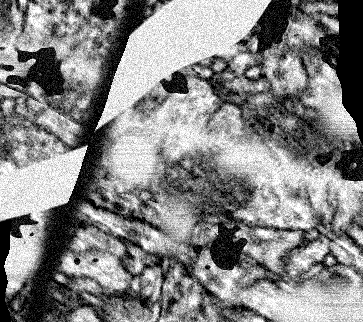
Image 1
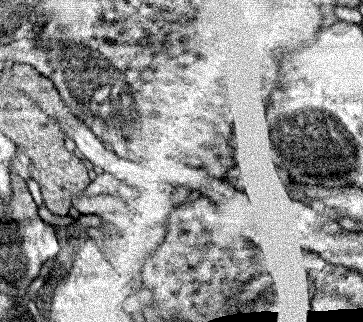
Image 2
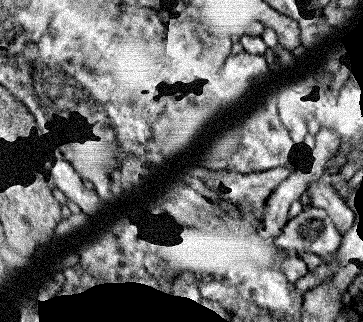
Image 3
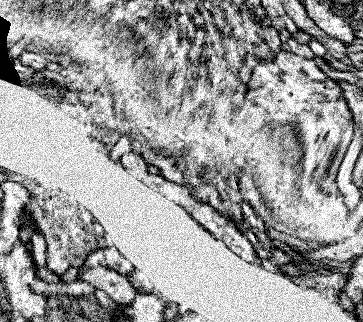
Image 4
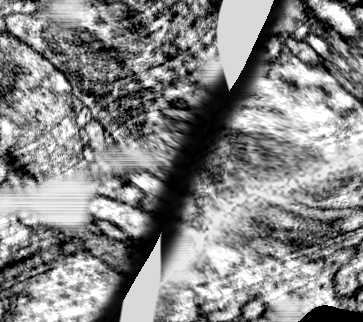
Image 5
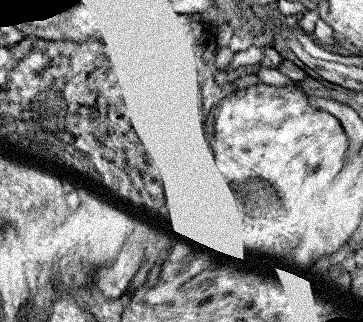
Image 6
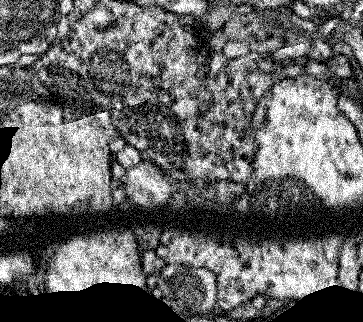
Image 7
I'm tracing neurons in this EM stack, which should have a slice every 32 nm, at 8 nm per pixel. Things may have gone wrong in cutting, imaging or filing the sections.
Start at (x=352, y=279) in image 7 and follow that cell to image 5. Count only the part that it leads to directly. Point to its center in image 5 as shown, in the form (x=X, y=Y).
(x=346, y=284)

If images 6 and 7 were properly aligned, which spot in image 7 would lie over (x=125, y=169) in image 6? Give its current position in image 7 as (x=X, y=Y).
(x=216, y=143)

